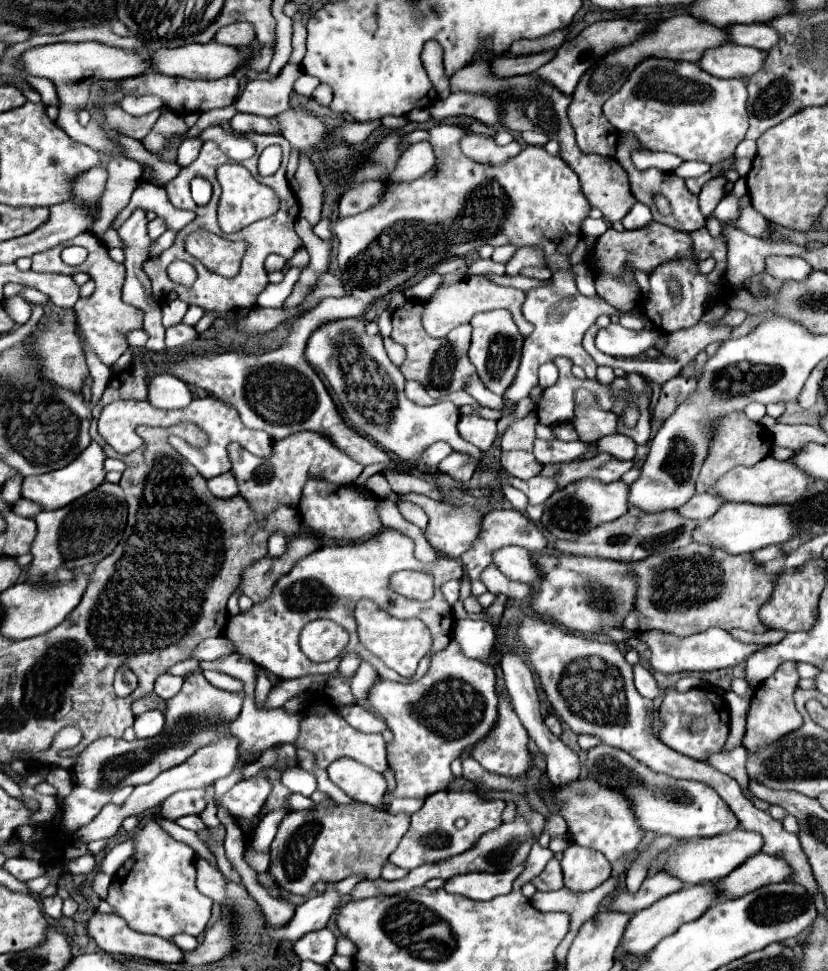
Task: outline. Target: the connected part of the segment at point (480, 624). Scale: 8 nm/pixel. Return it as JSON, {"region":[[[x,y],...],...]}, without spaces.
{"region":[[[458,620],[452,634],[468,658],[492,662],[496,630],[486,620]]]}

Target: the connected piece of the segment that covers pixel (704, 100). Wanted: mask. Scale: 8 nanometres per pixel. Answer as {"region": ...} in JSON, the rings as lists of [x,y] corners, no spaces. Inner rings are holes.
{"region":[[[646,58],[630,72],[624,86],[606,100],[604,114],[616,130],[632,132],[648,150],[670,152],[680,156],[682,160],[700,160],[708,164],[718,164],[734,156],[736,146],[742,142],[748,130],[746,98],[748,92],[744,80],[738,78],[722,80],[716,76],[708,76],[708,72],[704,72],[698,64],[692,62]]]}

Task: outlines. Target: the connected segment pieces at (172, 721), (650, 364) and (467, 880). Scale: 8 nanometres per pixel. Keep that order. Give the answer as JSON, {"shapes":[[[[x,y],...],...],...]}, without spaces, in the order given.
{"shapes":[[[[200,672],[188,674],[186,680],[184,680],[182,690],[168,702],[168,710],[164,714],[166,716],[166,726],[164,726],[160,736],[148,738],[148,740],[132,740],[132,742],[108,736],[108,738],[94,740],[84,752],[80,752],[80,756],[76,758],[76,764],[74,764],[74,772],[70,768],[70,774],[72,774],[72,794],[68,798],[64,798],[62,826],[68,832],[76,832],[80,826],[90,824],[98,816],[98,812],[110,802],[112,794],[118,788],[152,782],[162,770],[168,770],[168,768],[184,762],[198,748],[202,748],[202,746],[210,744],[212,740],[218,740],[220,736],[224,736],[226,730],[230,728],[230,722],[234,722],[238,718],[238,714],[242,710],[242,702],[244,702],[244,692],[238,692],[238,694],[224,692],[224,690],[218,690],[216,686],[212,686],[204,676],[200,676]]],[[[597,324],[592,325],[584,335],[582,344],[586,352],[594,358],[598,366],[610,366],[610,368],[620,368],[624,372],[638,372],[650,382],[656,384],[666,384],[670,378],[678,376],[682,370],[682,364],[676,360],[650,360],[650,358],[614,358],[608,354],[602,354],[595,346],[596,332],[599,330]]],[[[524,864],[520,868],[512,868],[508,872],[500,874],[490,874],[490,872],[474,872],[474,874],[464,874],[464,876],[454,876],[446,882],[444,890],[454,892],[460,896],[466,896],[470,900],[492,900],[500,894],[508,894],[512,890],[512,882],[516,876],[524,870]]]]}

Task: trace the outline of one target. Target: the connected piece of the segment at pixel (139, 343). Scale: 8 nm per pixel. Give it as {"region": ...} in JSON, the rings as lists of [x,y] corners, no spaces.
{"region":[[[132,330],[128,332],[126,338],[128,338],[128,344],[134,348],[142,348],[148,342],[148,334],[144,330]]]}

